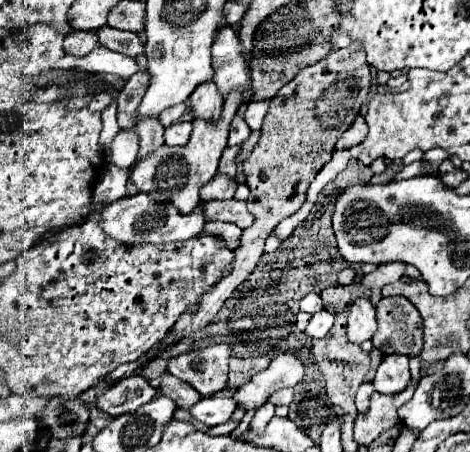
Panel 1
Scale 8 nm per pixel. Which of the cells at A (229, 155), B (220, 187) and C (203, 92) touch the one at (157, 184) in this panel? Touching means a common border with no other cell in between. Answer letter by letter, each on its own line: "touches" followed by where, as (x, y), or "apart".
A: touches (220, 158)
B: touches (204, 184)
C: touches (216, 118)

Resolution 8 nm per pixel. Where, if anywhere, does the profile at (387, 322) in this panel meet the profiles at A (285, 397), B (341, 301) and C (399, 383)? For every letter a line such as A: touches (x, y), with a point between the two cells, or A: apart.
A: apart
B: apart
C: touches (398, 353)

